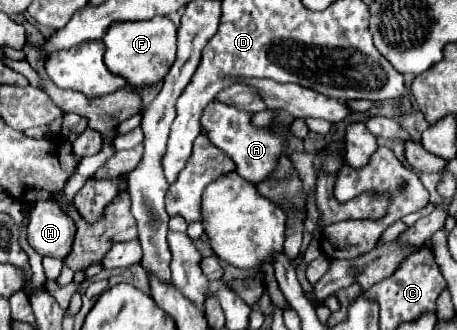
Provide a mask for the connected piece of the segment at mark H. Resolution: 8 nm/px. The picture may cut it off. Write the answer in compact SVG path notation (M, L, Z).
M37 201L31 209L27 241L39 255L63 259L75 239L75 223L67 213L59 213L55 201Z

